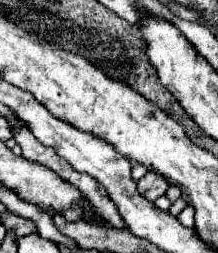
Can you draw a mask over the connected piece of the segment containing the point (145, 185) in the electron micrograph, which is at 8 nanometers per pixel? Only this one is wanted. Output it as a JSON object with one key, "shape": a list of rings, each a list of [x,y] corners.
{"shape":[[[146,173],[140,181],[138,181],[138,191],[142,197],[146,197],[148,201],[156,201],[158,197],[162,197],[166,193],[166,189],[170,187],[170,183],[160,177],[158,173]]]}

